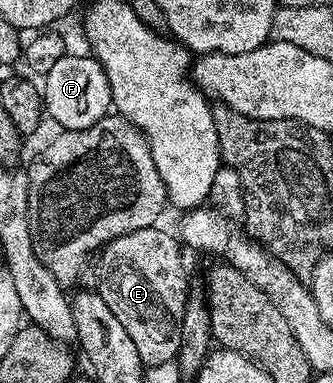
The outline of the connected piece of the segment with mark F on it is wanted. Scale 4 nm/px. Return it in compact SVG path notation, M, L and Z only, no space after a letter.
M63 56L49 73L43 77L43 109L46 114L53 116L53 121L62 130L82 129L99 123L110 112L113 96L107 83L105 69L97 62L96 57Z

